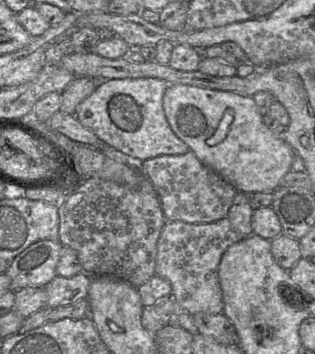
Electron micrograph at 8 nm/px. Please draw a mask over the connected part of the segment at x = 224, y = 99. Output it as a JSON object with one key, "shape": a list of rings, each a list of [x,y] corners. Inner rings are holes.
{"shape":[[[169,84],[163,95],[163,109],[176,136],[188,145],[200,162],[218,173],[238,192],[273,193],[283,176],[291,170],[296,152],[265,125],[263,116],[250,96],[192,85]]]}

